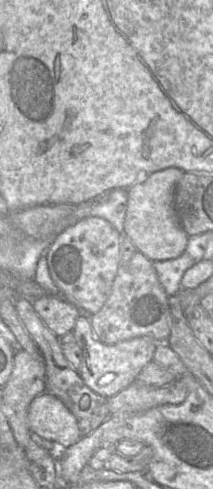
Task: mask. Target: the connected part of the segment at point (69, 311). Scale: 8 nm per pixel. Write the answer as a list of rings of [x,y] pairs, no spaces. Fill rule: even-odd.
[[[45,295],[32,300],[34,310],[58,337],[72,332],[82,311],[64,298]]]

